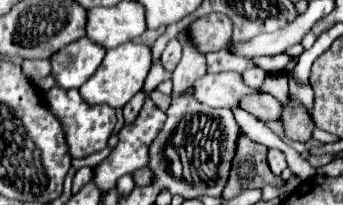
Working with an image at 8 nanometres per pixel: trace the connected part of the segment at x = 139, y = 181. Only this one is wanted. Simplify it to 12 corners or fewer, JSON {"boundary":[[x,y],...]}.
{"boundary":[[150,168],[132,172],[136,186],[152,184],[154,172]]}

